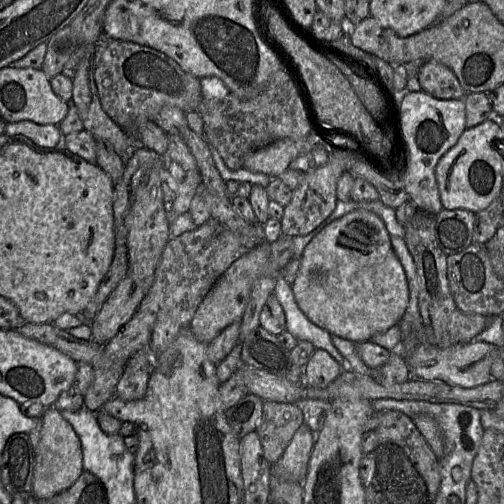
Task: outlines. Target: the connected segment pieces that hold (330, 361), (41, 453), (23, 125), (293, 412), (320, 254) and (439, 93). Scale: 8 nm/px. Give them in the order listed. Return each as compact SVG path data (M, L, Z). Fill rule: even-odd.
M316 349L303 368L303 383L314 388L325 388L344 368L326 351Z
M54 407L47 408L42 415L42 429L34 456L32 493L36 499L51 498L67 490L84 471L80 440L72 426Z
M28 120L6 123L5 133L9 136L25 136L37 146L45 148L55 147L64 137L59 125L40 125Z
M264 401L256 432L266 460L273 466L284 454L294 434L303 424L300 403Z
M355 209L332 221L307 244L300 257L300 267L295 281L292 284L292 290L298 306L314 324L327 330L331 335L339 336L356 344L370 341L374 335L384 333L393 325L398 324L406 310L409 300L406 275L401 262L392 249L390 234L388 233L383 220L377 214L364 209Z
M436 60L424 62L417 72L421 91L437 99L464 99L466 92L456 75L446 65Z

